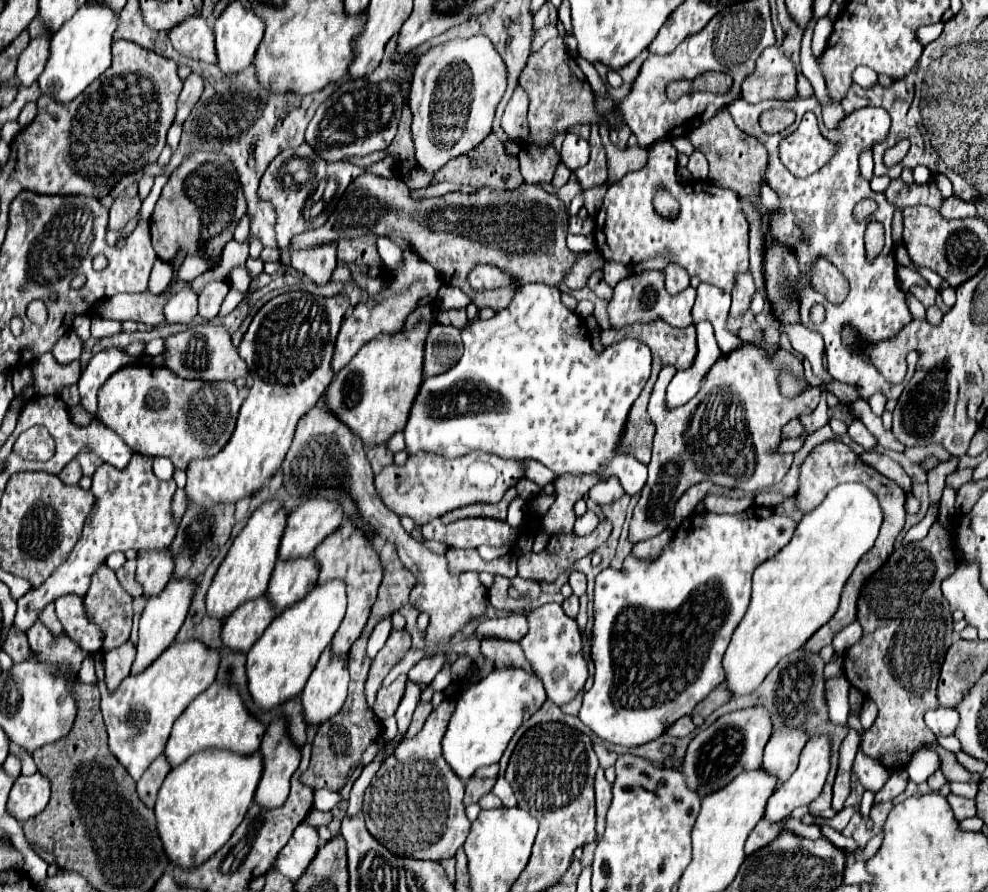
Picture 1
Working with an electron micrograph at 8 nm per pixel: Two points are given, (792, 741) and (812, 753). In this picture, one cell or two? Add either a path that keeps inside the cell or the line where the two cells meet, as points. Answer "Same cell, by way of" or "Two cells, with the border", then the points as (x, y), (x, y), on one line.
Two cells, with the border (778, 785), (784, 783), (784, 781), (787, 781), (792, 776), (792, 773), (796, 771), (802, 749), (806, 746), (806, 743), (809, 741), (809, 738)

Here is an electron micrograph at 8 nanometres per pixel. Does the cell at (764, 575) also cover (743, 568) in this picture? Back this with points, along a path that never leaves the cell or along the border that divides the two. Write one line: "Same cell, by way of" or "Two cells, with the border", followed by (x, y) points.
Two cells, with the border (746, 611), (750, 604), (754, 571), (766, 559), (771, 559), (774, 555), (777, 555), (778, 551), (781, 551), (788, 544)

